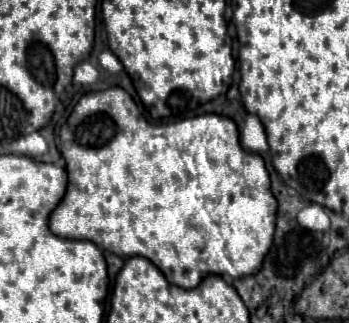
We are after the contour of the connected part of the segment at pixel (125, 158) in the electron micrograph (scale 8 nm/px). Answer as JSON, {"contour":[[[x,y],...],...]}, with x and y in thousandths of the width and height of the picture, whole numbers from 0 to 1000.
{"contour":[[[315,269],[304,282],[269,282],[246,288],[212,344],[201,350],[189,387],[172,399],[172,467],[189,492],[189,529],[195,529],[195,585],[172,635],[149,653],[143,666],[143,715],[166,734],[183,740],[246,740],[275,752],[287,771],[332,783],[350,802],[367,796],[418,796],[430,802],[476,858],[481,876],[521,889],[521,895],[556,895],[567,889],[596,851],[659,851],[665,864],[693,864],[711,851],[728,851],[751,833],[756,796],[768,789],[779,752],[785,752],[785,709],[791,709],[791,653],[797,653],[797,622],[779,604],[774,585],[774,542],[756,517],[756,492],[739,474],[705,467],[688,437],[682,437],[682,393],[665,368],[590,350],[550,362],[550,368],[521,368],[521,375],[493,375],[493,381],[430,381],[384,319],[384,307],[350,276],[350,269]]]}

